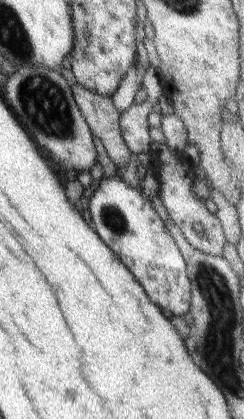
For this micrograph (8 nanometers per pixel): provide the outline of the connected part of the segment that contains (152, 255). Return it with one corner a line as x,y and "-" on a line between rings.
119,175
104,177
89,201
88,210
96,234
134,274
150,300
176,316
189,312
191,283
186,261
165,222
152,207
151,199
131,187

